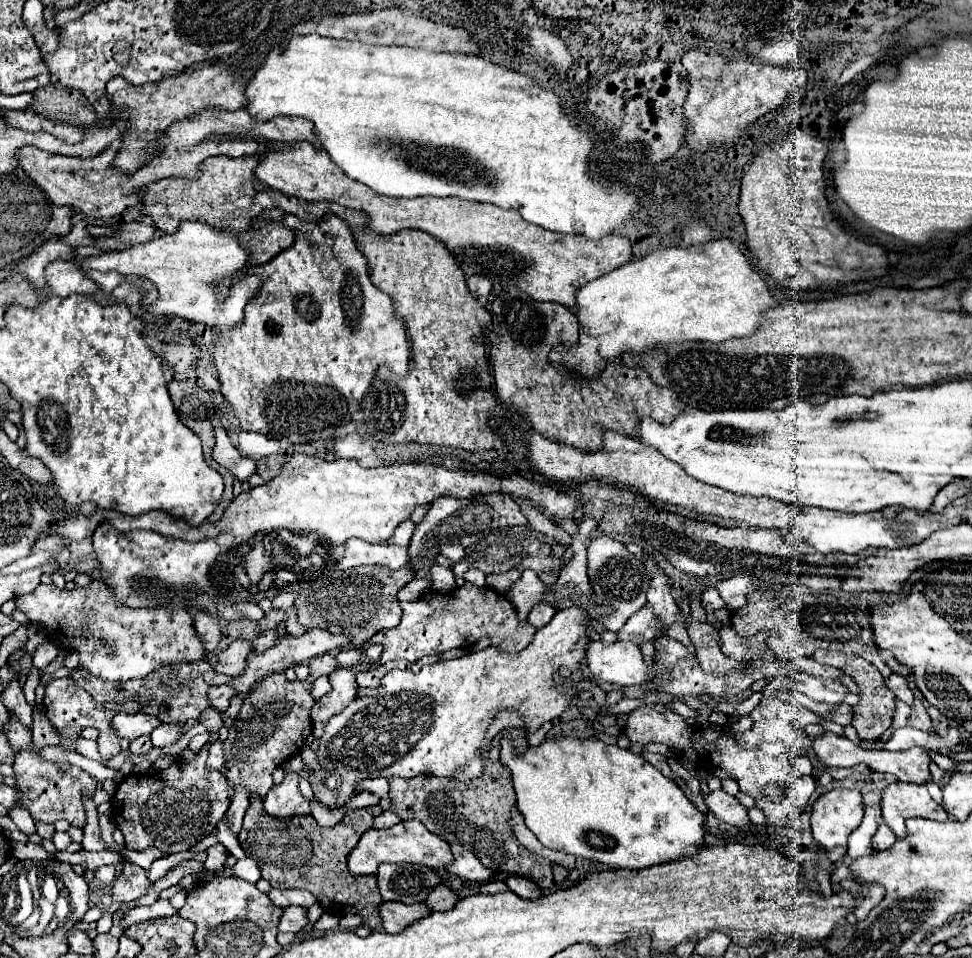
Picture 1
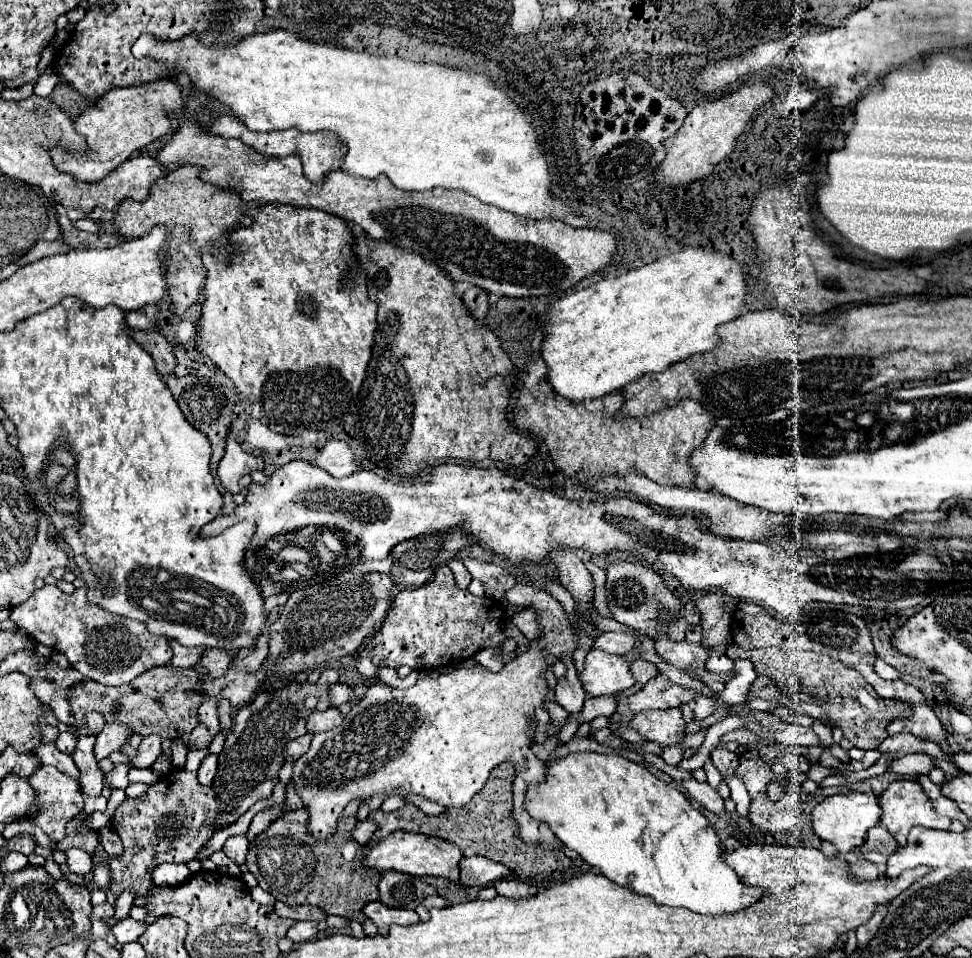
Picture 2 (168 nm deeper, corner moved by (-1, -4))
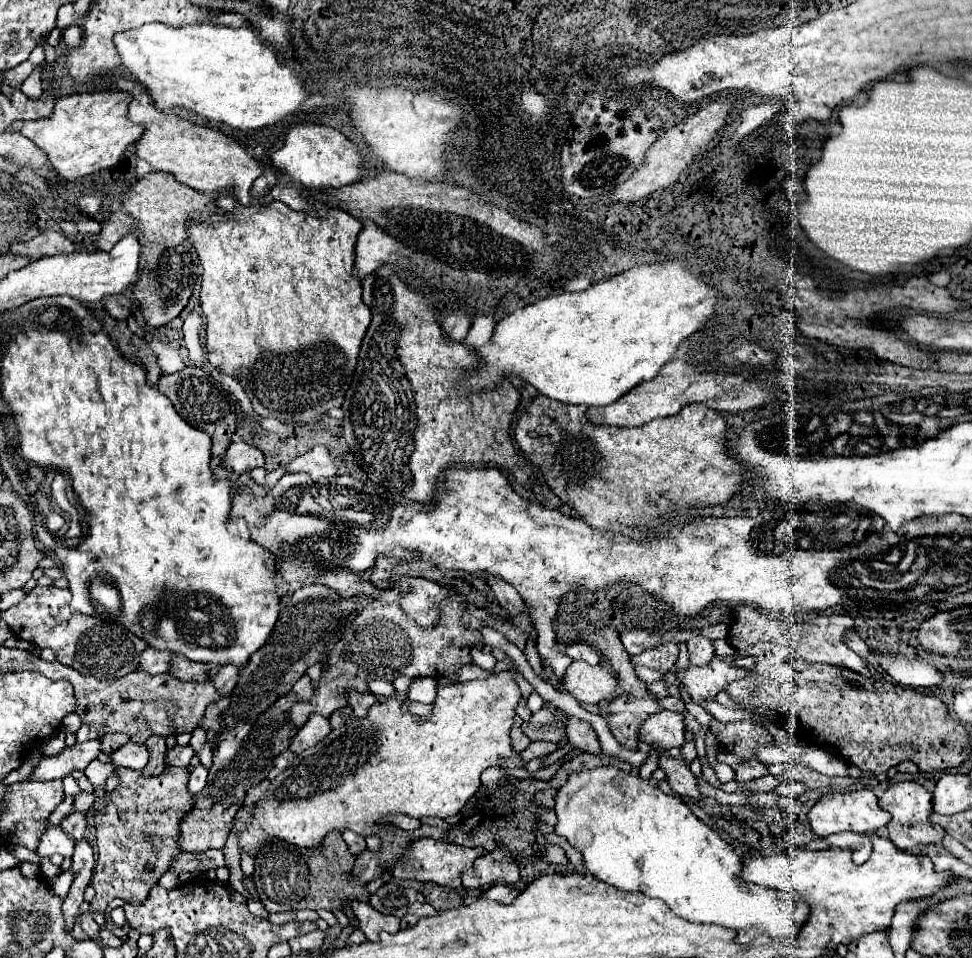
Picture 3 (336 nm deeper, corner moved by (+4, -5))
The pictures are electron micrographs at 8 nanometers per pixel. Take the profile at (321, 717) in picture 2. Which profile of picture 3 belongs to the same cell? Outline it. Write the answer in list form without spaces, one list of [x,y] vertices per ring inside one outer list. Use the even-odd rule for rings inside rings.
[[[311,714],[311,718],[303,724],[303,728],[297,732],[297,736],[291,740],[291,752],[301,754],[303,750],[315,746],[317,742],[321,742],[327,734],[331,732],[331,724],[327,718],[319,716],[319,714]]]

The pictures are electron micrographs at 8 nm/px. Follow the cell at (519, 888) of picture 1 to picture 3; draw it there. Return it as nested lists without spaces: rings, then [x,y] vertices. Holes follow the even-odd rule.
[[[495,884],[489,890],[485,890],[481,896],[497,900],[497,902],[503,902],[503,904],[511,904],[519,896],[519,890],[511,888],[511,886],[505,886],[505,884]]]

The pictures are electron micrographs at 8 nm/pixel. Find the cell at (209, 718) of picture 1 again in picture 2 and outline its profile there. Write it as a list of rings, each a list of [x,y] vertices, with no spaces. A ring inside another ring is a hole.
[[[198,725],[192,733],[190,733],[190,747],[194,749],[206,749],[212,741],[212,735],[208,735],[208,729],[204,729],[204,725]]]

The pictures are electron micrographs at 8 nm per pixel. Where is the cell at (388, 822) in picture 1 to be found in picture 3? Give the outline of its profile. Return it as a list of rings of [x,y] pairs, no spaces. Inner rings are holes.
[[[351,830],[343,832],[343,840],[347,842],[347,846],[349,846],[349,850],[353,854],[361,854],[365,850],[365,838],[359,836],[359,834],[355,834],[355,832],[351,832]]]

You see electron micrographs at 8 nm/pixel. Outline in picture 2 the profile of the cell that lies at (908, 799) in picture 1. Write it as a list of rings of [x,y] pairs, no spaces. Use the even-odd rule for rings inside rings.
[[[902,779],[890,783],[880,795],[880,805],[884,809],[882,825],[892,833],[900,847],[906,845],[906,837],[916,825],[928,829],[950,827],[950,819],[938,815],[932,809],[932,803],[918,781]]]

